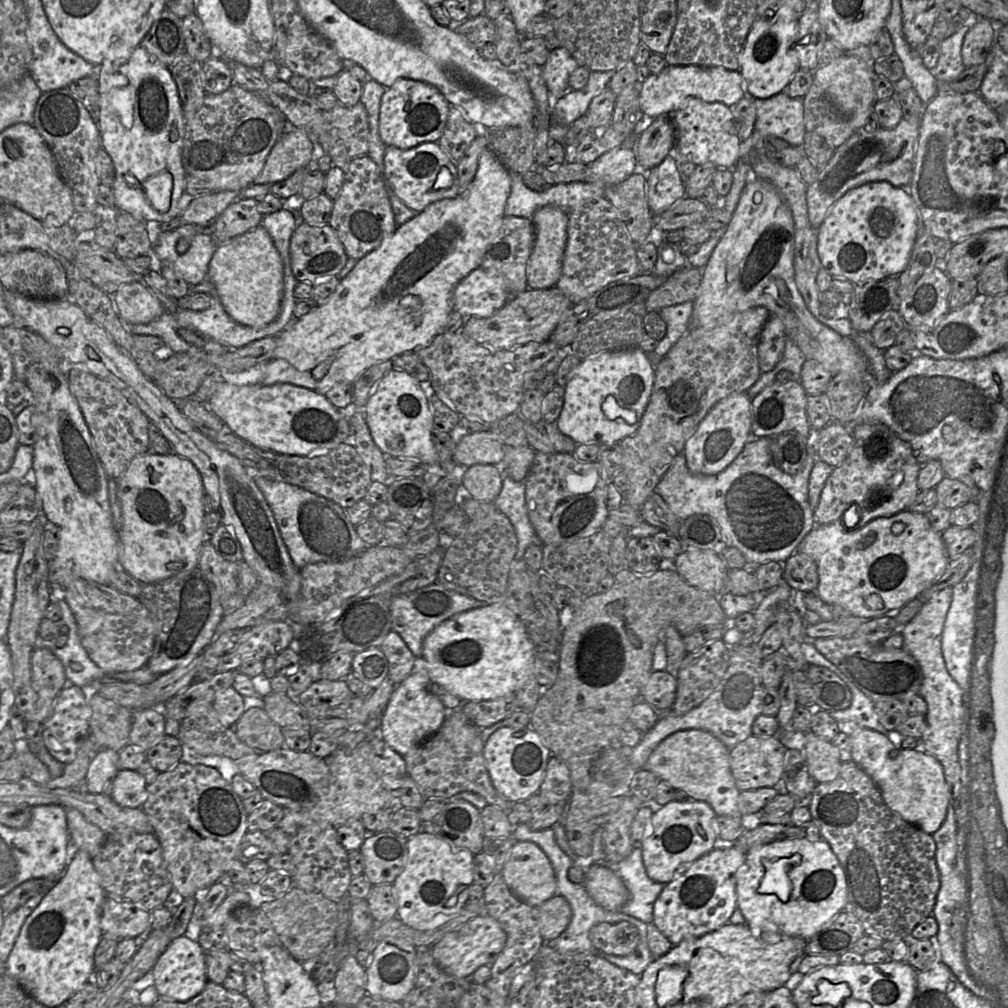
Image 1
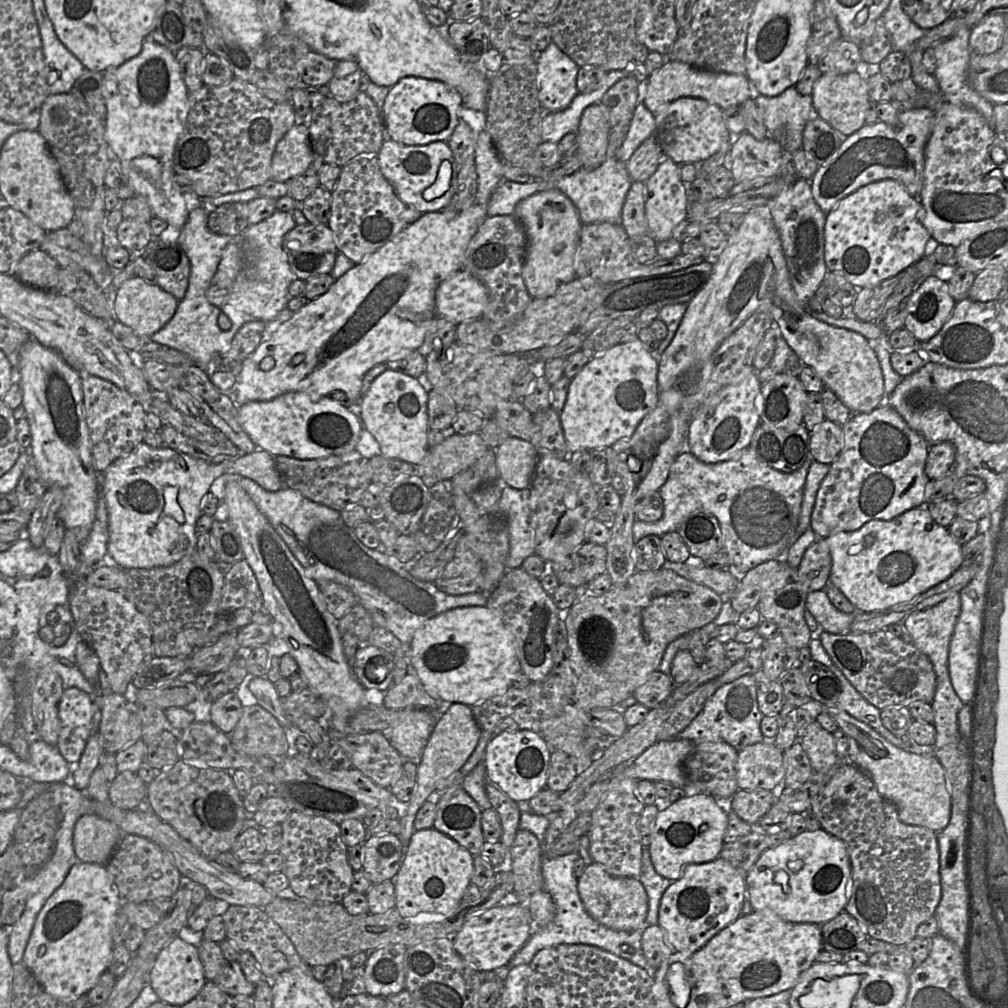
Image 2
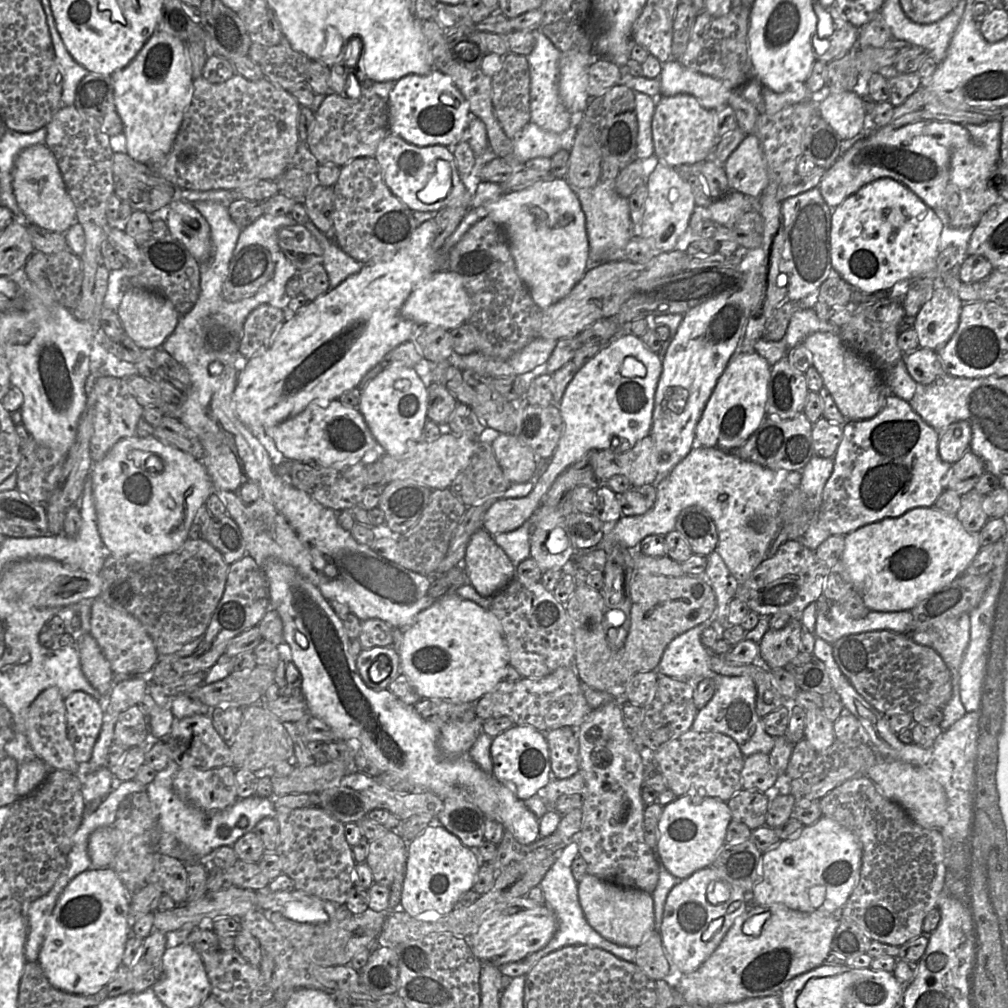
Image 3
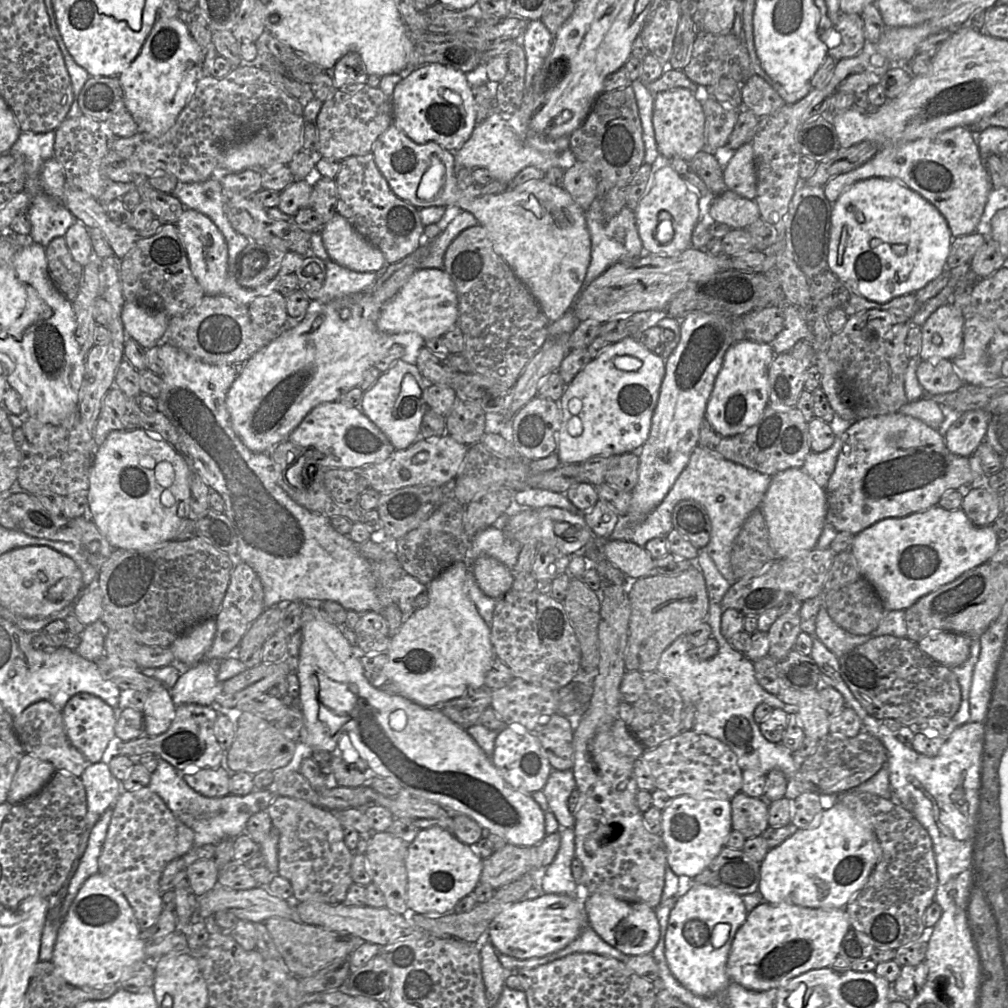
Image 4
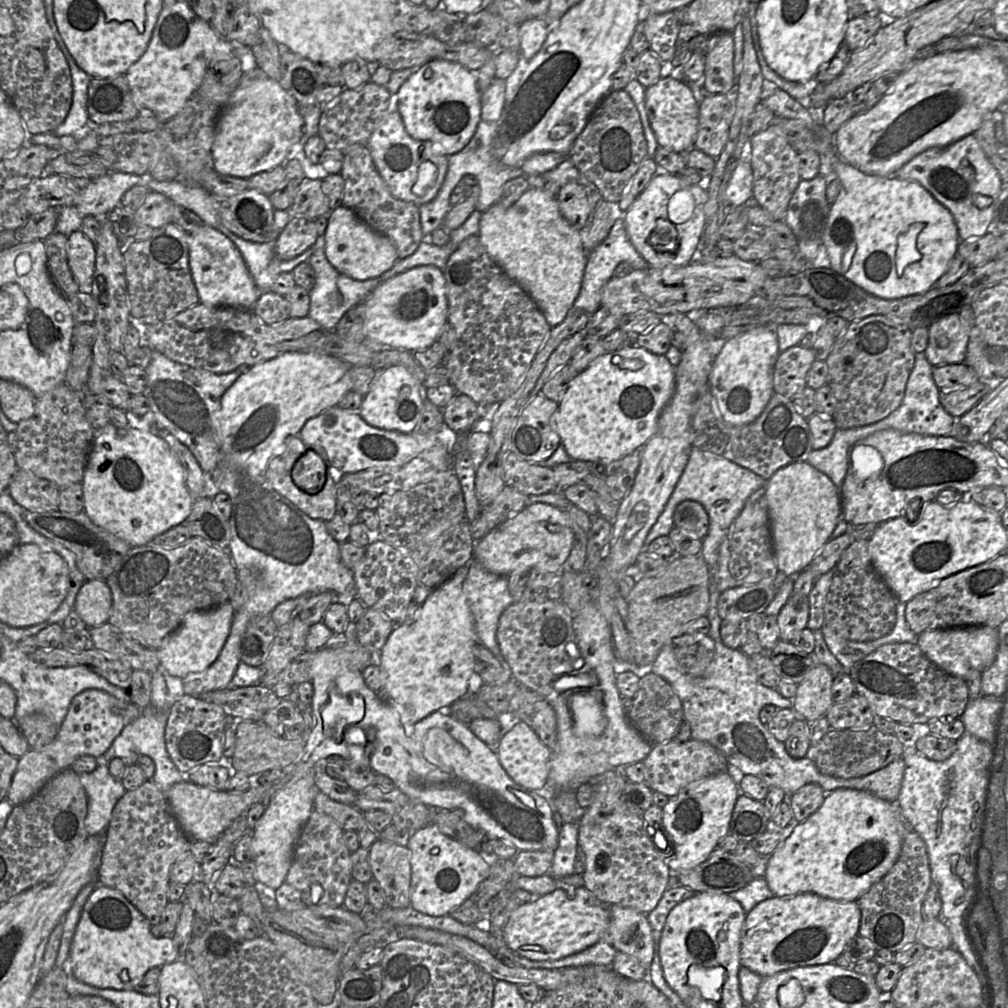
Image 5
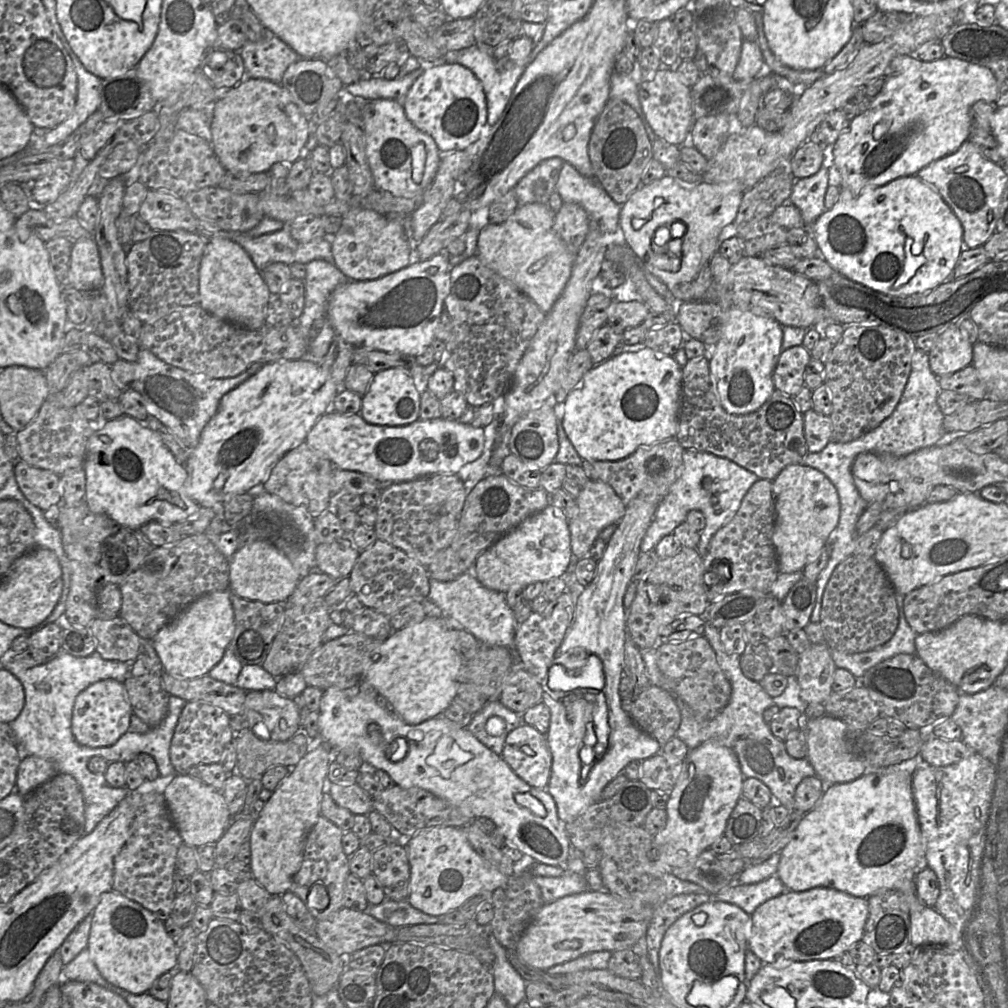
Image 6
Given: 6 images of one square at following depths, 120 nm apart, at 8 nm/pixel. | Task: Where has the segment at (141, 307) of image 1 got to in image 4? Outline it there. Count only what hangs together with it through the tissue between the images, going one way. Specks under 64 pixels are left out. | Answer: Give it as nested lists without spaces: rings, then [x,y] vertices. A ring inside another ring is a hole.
[[[126,301],[121,318],[126,338],[132,338],[143,348],[149,349],[154,346],[159,348],[171,317],[141,303]]]

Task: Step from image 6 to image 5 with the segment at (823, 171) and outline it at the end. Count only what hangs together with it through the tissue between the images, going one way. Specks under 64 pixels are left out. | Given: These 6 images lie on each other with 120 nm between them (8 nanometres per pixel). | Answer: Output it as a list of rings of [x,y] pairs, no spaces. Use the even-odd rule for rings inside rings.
[[[819,174],[811,180],[802,179],[790,199],[783,219],[797,239],[797,254],[810,264],[817,258],[819,247],[823,243],[823,233],[830,210],[830,204],[826,200],[827,184],[828,179]]]

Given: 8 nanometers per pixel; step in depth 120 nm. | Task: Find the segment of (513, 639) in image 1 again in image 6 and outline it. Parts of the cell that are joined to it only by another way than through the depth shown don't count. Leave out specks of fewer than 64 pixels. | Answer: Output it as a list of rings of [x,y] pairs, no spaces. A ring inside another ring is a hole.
[[[426,616],[419,623],[391,632],[364,680],[390,702],[391,708],[407,724],[417,725],[443,713],[451,704],[461,684],[458,681],[461,666],[462,660],[457,652],[457,629],[448,624],[447,617]]]

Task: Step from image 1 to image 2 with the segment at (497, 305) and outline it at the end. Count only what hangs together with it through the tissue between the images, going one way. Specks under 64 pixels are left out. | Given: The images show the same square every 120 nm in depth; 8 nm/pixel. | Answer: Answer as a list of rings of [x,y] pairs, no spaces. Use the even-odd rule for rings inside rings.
[[[465,269],[450,275],[435,292],[438,316],[457,325],[479,319],[487,304],[488,291],[485,285]]]

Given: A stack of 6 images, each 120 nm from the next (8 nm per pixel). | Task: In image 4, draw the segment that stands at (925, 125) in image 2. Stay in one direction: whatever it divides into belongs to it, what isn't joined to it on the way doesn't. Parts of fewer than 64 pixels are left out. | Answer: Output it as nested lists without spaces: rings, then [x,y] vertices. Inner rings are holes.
[[[961,126],[914,141],[888,145],[860,167],[830,179],[823,186],[824,194],[835,203],[847,188],[868,178],[897,180],[920,194],[943,215],[953,238],[976,232],[992,189],[976,142],[976,132]]]

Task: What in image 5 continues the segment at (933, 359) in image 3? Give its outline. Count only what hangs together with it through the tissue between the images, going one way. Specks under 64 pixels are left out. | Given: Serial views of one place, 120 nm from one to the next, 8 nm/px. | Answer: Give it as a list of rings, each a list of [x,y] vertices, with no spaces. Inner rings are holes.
[[[965,363],[933,367],[932,375],[940,391],[968,388],[980,380],[974,369]]]

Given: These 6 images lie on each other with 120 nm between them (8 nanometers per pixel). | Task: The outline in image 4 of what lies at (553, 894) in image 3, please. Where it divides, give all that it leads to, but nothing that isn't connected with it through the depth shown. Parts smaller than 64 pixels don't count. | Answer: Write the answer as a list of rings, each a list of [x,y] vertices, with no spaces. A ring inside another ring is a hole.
[[[560,827],[560,846],[553,861],[545,867],[541,881],[544,893],[575,896],[577,884],[571,872],[571,862],[575,856],[575,831],[572,827]],[[586,924],[580,934],[565,948],[557,951],[561,957],[572,953],[590,952],[610,956],[625,963],[628,955],[605,942],[589,924]]]

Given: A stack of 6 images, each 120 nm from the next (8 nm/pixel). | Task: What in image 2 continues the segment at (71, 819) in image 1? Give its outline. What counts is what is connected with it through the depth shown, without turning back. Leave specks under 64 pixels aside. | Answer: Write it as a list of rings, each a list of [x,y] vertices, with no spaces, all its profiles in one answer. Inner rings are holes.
[[[95,814],[81,816],[73,830],[73,848],[81,862],[105,865],[124,834],[112,822]]]

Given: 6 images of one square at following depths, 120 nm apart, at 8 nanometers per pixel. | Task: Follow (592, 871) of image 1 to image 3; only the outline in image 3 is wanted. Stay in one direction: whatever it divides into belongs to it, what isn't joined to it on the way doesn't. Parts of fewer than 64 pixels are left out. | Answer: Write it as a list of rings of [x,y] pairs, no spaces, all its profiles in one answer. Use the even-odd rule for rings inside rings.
[[[586,874],[578,883],[578,899],[588,923],[604,938],[622,946],[637,948],[654,929],[652,895]]]

